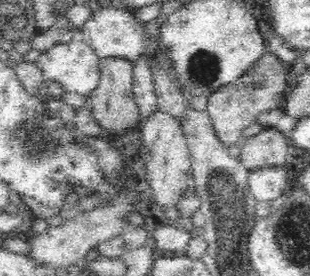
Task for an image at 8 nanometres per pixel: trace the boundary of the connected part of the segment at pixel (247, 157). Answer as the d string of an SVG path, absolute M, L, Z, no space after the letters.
M262 127L253 137L241 142L239 159L250 169L263 166L283 166L289 137L276 127Z

